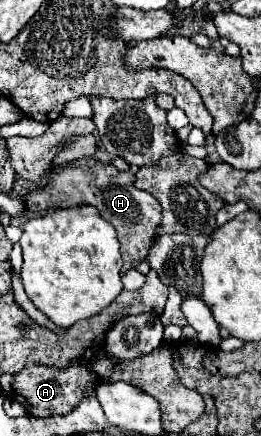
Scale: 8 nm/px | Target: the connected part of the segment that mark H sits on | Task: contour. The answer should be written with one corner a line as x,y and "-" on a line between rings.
87,156
77,162
53,166
47,186
37,188
27,196
25,208
29,212
43,214
53,208
69,208
69,206
81,206
81,204
95,206
99,214
117,230
117,236
121,242
121,256
125,262
121,268
121,274
125,274
127,270
137,268
141,260
145,260
155,240
155,228
161,222
159,202
149,192
137,190
133,182
135,182
133,172
119,172
113,164
103,164
95,156

